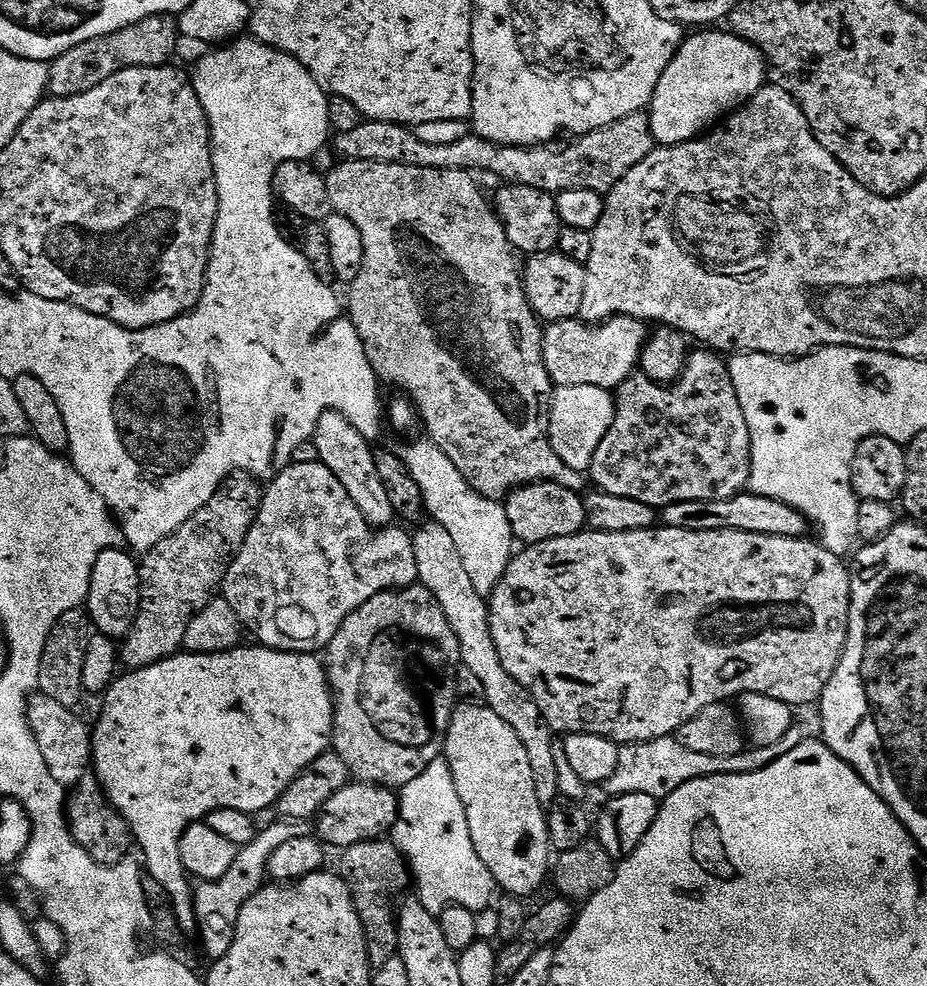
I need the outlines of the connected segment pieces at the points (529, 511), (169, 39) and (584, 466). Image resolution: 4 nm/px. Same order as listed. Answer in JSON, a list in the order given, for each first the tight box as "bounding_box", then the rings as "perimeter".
[{"bounding_box":[503,480,588,545],"perimeter":[[[543,480],[540,484],[523,484],[514,488],[503,501],[510,530],[521,545],[541,544],[554,538],[566,538],[585,531],[588,519],[584,509],[584,496],[566,486]]]},{"bounding_box":[48,14,180,97],"perimeter":[[[165,14],[142,18],[142,22],[134,22],[117,32],[90,38],[90,42],[82,42],[51,61],[48,70],[48,92],[53,97],[86,94],[86,90],[106,82],[106,78],[122,70],[163,68],[175,57],[175,43],[180,34],[177,17]]]},{"bounding_box":[548,386,616,473],"perimeter":[[[598,386],[557,387],[552,394],[552,405],[548,407],[548,437],[554,454],[574,470],[587,473],[592,467],[594,450],[606,436],[616,413],[613,393]]]}]

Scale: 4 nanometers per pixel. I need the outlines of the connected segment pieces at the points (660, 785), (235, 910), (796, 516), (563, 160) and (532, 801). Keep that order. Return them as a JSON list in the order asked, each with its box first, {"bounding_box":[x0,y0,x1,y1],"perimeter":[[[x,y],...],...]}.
[{"bounding_box":[603,730,802,802],"perimeter":[[[793,730],[782,738],[782,742],[774,742],[774,746],[765,748],[749,747],[733,756],[711,756],[710,754],[694,754],[694,750],[686,750],[674,738],[651,740],[641,744],[626,744],[618,754],[618,770],[605,784],[603,791],[608,791],[609,797],[622,794],[650,794],[658,802],[663,802],[667,796],[674,794],[678,786],[686,786],[686,782],[697,780],[699,776],[721,776],[731,772],[757,772],[768,764],[773,764],[778,757],[794,750],[802,739],[801,733]]]},{"bounding_box":[192,818,313,961],"perimeter":[[[276,818],[273,824],[268,824],[265,828],[263,825],[251,842],[237,851],[234,863],[230,865],[230,870],[226,870],[226,874],[222,874],[222,878],[201,880],[193,887],[192,897],[196,907],[198,937],[200,936],[201,942],[204,943],[205,950],[212,955],[213,961],[222,960],[226,950],[230,950],[238,926],[238,914],[244,912],[248,899],[265,887],[268,860],[274,854],[274,850],[278,850],[282,842],[291,842],[294,838],[306,838],[312,836],[313,832],[313,821]]]},{"bounding_box":[662,490,810,538],"perimeter":[[[745,490],[734,498],[725,500],[703,500],[702,502],[674,502],[662,509],[662,520],[669,528],[709,532],[710,530],[738,530],[750,534],[766,534],[782,538],[804,538],[809,535],[810,521],[798,510],[786,502],[758,496],[751,490]]]},{"bounding_box":[335,111,654,194],"perimeter":[[[647,111],[631,112],[626,118],[622,118],[613,124],[602,126],[593,132],[585,132],[573,142],[569,148],[564,148],[561,152],[555,152],[551,143],[546,144],[495,144],[486,138],[475,134],[459,139],[456,142],[443,143],[441,145],[431,145],[422,142],[418,134],[411,127],[402,124],[391,124],[381,120],[365,119],[362,124],[349,130],[346,133],[335,137],[337,157],[344,160],[369,160],[370,162],[390,162],[391,164],[401,164],[402,166],[418,166],[419,168],[429,168],[430,170],[462,170],[463,172],[479,173],[489,172],[492,176],[497,176],[504,184],[521,184],[522,186],[534,186],[534,190],[551,192],[557,194],[564,189],[586,188],[601,194],[612,191],[612,187],[620,181],[638,164],[647,158],[654,147],[652,139],[652,127],[648,121]]]},{"bounding_box":[442,702,550,898],"perimeter":[[[464,702],[452,714],[442,756],[450,766],[454,790],[462,798],[474,850],[490,870],[497,889],[505,888],[507,895],[521,898],[534,895],[550,876],[550,845],[546,808],[534,790],[526,746],[492,708]]]}]

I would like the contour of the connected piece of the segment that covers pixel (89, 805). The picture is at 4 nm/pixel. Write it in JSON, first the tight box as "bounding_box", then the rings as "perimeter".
{"bounding_box":[66,770,134,866],"perimeter":[[[89,770],[67,793],[66,819],[74,842],[78,842],[78,846],[82,846],[82,850],[86,850],[94,862],[107,866],[129,859],[131,852],[128,851],[133,851],[134,848],[132,828],[105,796],[95,771]]]}

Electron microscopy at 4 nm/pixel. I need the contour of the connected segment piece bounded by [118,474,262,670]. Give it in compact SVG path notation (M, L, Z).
M233 474L225 480L224 485L185 522L173 536L162 538L158 546L143 553L140 570L140 605L138 614L134 618L134 626L130 629L126 639L119 645L118 656L125 669L135 670L154 666L158 662L175 656L184 647L186 626L194 622L197 614L207 606L217 595L223 585L224 575L232 560L239 554L240 547L246 542L248 531L254 526L256 515L260 509L261 485L248 474Z

